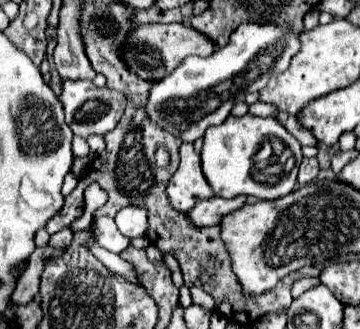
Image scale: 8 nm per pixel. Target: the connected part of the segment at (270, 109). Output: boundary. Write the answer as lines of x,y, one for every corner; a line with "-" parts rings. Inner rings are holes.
256,101
256,103
252,103
252,105
248,107
248,113
250,113
250,115
268,115
268,117
274,117
274,115
276,115
276,107
274,107
274,105
268,105
268,103

